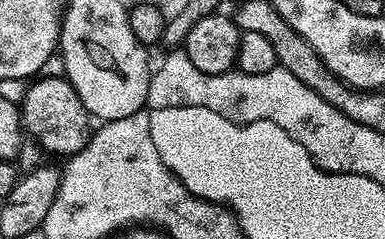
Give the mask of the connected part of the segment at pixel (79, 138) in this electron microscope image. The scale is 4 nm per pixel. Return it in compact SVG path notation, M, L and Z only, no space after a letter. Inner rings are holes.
M37 76L25 88L24 97L18 104L18 108L23 132L33 142L36 142L45 154L71 155L87 145L90 136L90 128L88 129L90 115L82 103L82 99L78 99L78 91L74 91L74 87L69 83L67 77Z

